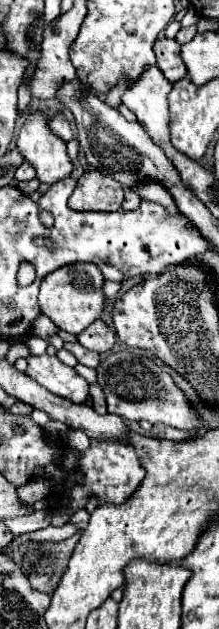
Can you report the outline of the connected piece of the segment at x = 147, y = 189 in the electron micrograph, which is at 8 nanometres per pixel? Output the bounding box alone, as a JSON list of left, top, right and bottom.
[138,183,174,207]

